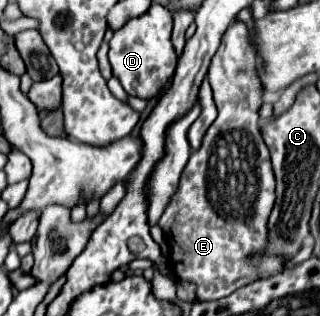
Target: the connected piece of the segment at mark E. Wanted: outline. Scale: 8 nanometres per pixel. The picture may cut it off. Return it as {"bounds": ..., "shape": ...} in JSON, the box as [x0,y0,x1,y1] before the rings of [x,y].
{"bounds":[158,20,286,300],"shape":[[[232,20],[222,36],[220,48],[214,54],[208,80],[214,92],[214,104],[218,108],[218,118],[204,134],[200,150],[192,152],[178,190],[164,208],[158,226],[168,232],[170,244],[170,268],[178,280],[188,280],[198,286],[198,300],[218,300],[230,296],[234,290],[252,284],[262,278],[270,278],[286,268],[282,256],[268,256],[264,250],[268,246],[268,216],[274,206],[274,174],[270,164],[270,152],[262,140],[258,128],[258,108],[262,104],[262,86],[256,76],[254,50],[250,46],[248,28],[240,20]]]}

